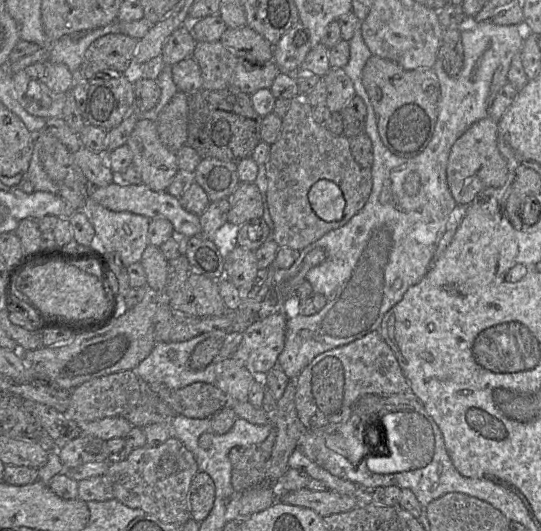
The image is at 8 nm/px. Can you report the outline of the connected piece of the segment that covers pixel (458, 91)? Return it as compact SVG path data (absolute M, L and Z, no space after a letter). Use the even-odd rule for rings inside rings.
M480 22L474 29L462 31L463 67L460 73L455 77L449 76L439 58L433 66L440 84L440 98L439 113L432 138L421 153L411 158L404 158L391 153L379 136L375 112L362 83L363 68L372 54L363 40L359 24L354 36L349 40L350 57L343 70L352 80L356 95L361 97L367 108L365 134L372 142L374 156L370 168L372 191L364 207L344 226L329 231L304 252L304 258L315 248L322 248L326 253L324 262L309 269L305 276L314 294L325 296L326 305L313 315L298 314L287 320L285 345L278 356L277 366L290 380L297 379L302 370L316 356L353 342L372 331L378 331L385 314L402 299L409 287L418 283L426 275L435 254L442 250L441 239L450 228L450 216L457 206L446 178L450 150L455 141L471 125L489 116L490 106L499 90L508 83L511 61L516 54L520 54L523 43L524 39L516 25L501 26L492 22ZM412 173L416 173L419 177L419 188L415 195L410 196L405 193L404 181Z

